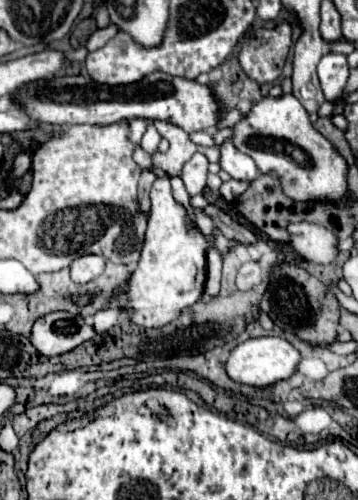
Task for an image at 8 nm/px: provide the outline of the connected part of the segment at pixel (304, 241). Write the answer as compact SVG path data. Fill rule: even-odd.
M298 222L290 224L288 232L290 232L290 246L308 262L330 264L340 252L336 234L322 226Z

